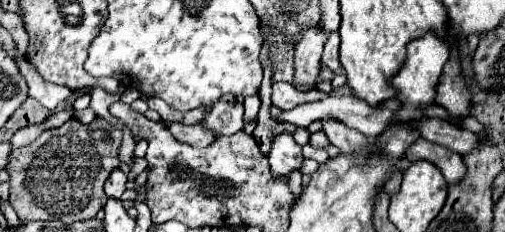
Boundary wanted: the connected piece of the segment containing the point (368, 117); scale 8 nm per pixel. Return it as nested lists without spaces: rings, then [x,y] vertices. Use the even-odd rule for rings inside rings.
[[[329,95],[317,103],[305,103],[301,107],[295,107],[291,111],[283,111],[279,117],[273,117],[277,123],[291,123],[291,125],[297,125],[297,127],[309,127],[313,121],[325,121],[325,119],[333,119],[333,121],[339,121],[351,129],[357,129],[361,131],[365,137],[379,137],[395,119],[397,115],[389,109],[375,109],[371,105],[367,105],[363,99],[355,97],[355,95],[343,95],[343,97],[335,97],[335,95]]]

